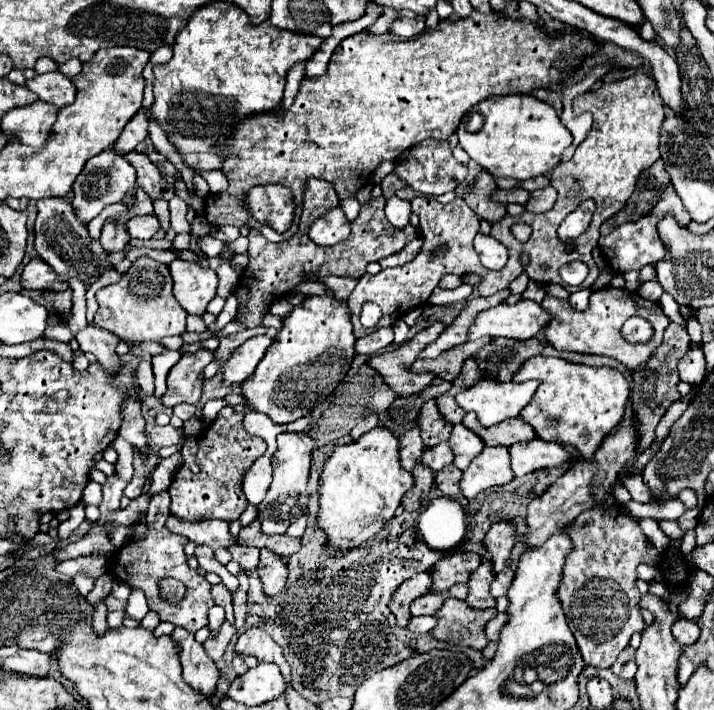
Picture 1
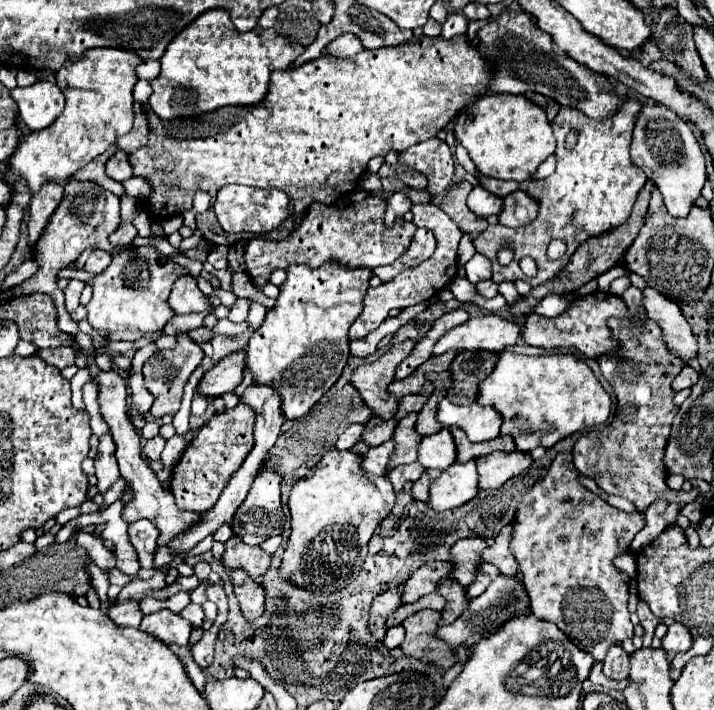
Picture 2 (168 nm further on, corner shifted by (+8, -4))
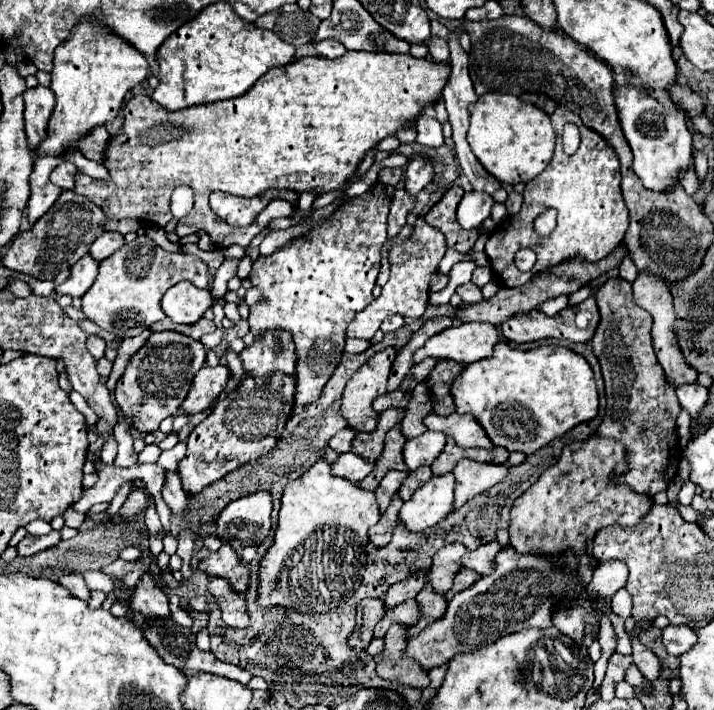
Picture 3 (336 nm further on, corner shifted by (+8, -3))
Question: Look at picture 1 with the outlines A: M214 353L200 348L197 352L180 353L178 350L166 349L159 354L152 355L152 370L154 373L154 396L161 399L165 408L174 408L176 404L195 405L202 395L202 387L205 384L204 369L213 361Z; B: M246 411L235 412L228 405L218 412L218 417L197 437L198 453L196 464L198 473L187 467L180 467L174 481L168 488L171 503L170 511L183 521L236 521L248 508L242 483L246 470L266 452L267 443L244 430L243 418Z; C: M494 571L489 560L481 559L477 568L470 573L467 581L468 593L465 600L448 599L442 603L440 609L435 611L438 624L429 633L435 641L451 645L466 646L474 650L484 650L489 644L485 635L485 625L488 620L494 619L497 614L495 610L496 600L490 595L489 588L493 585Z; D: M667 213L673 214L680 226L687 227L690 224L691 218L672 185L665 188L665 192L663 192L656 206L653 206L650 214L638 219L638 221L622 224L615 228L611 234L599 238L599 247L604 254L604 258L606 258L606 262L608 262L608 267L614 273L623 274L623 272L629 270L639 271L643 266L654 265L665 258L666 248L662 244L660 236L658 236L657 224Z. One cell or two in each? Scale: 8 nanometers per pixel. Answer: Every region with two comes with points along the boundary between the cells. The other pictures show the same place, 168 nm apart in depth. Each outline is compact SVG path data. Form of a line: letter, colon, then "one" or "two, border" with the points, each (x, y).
A: two, border (181, 353), (180, 357), (167, 372), (166, 388), (161, 399)
B: one
C: two, border (464, 601), (476, 609), (494, 608)
D: one

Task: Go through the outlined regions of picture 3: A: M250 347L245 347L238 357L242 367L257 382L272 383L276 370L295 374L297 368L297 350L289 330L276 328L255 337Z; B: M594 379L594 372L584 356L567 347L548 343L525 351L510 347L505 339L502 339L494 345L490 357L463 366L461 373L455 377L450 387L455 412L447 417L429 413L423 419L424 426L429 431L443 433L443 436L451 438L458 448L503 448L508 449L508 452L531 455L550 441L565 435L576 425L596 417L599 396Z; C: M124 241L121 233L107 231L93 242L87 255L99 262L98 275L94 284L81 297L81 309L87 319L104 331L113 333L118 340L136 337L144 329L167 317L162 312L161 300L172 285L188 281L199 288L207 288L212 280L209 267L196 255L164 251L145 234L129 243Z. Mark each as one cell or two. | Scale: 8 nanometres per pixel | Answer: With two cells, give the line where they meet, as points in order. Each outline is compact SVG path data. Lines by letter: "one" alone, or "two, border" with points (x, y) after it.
A: one
B: two, border (455, 412), (470, 415), (485, 433), (493, 447)
C: two, border (124, 242), (104, 260), (98, 261)

